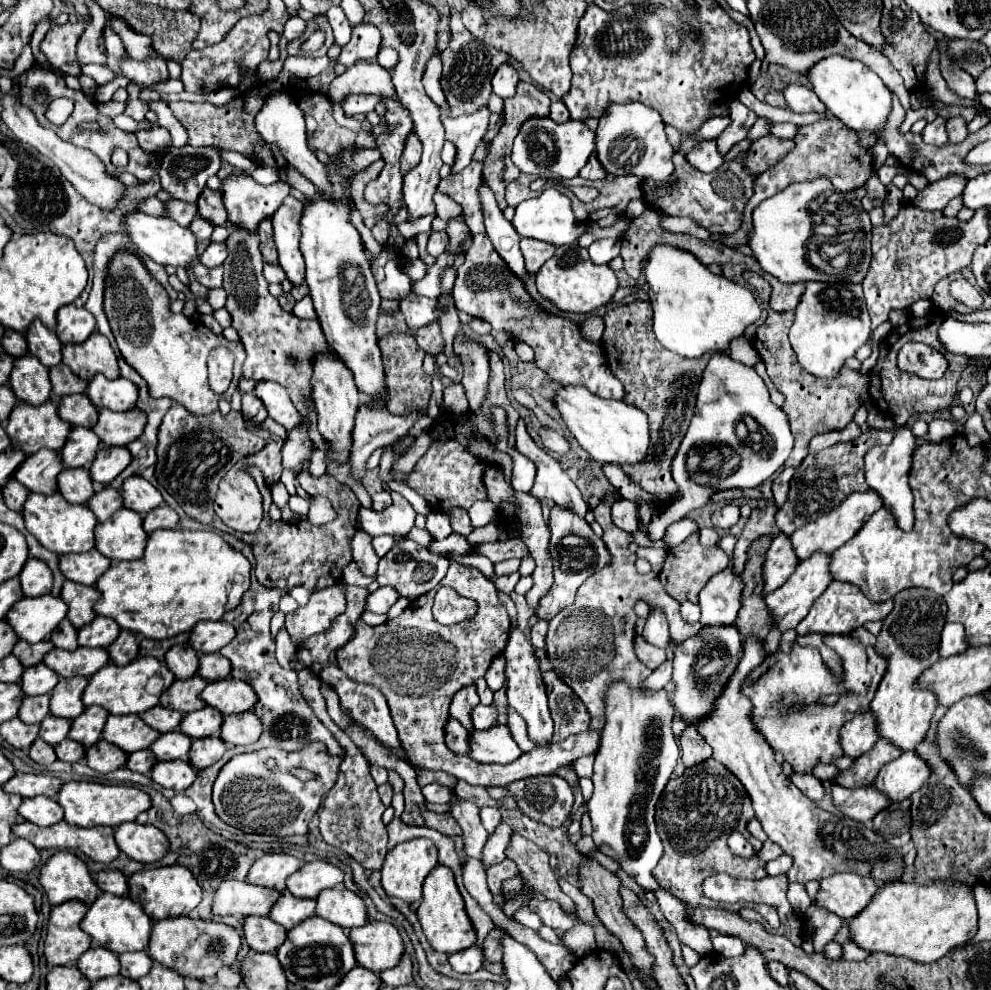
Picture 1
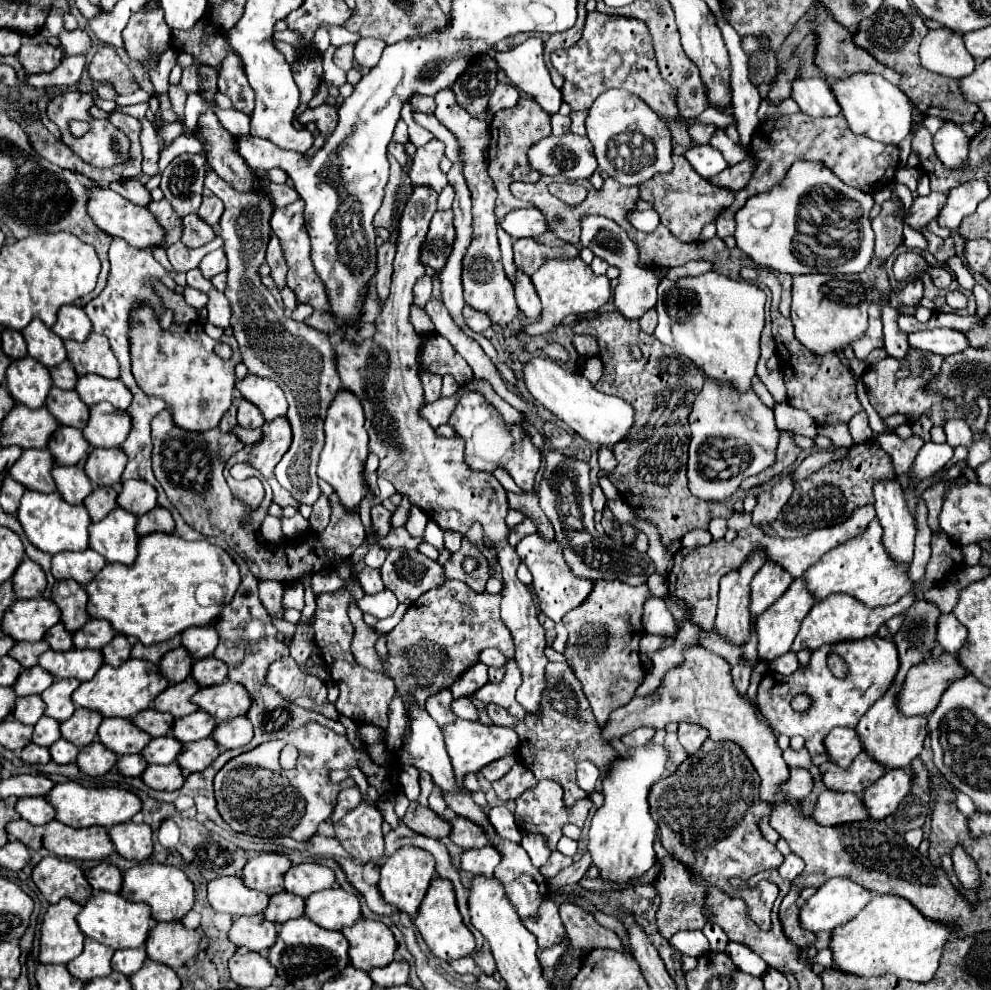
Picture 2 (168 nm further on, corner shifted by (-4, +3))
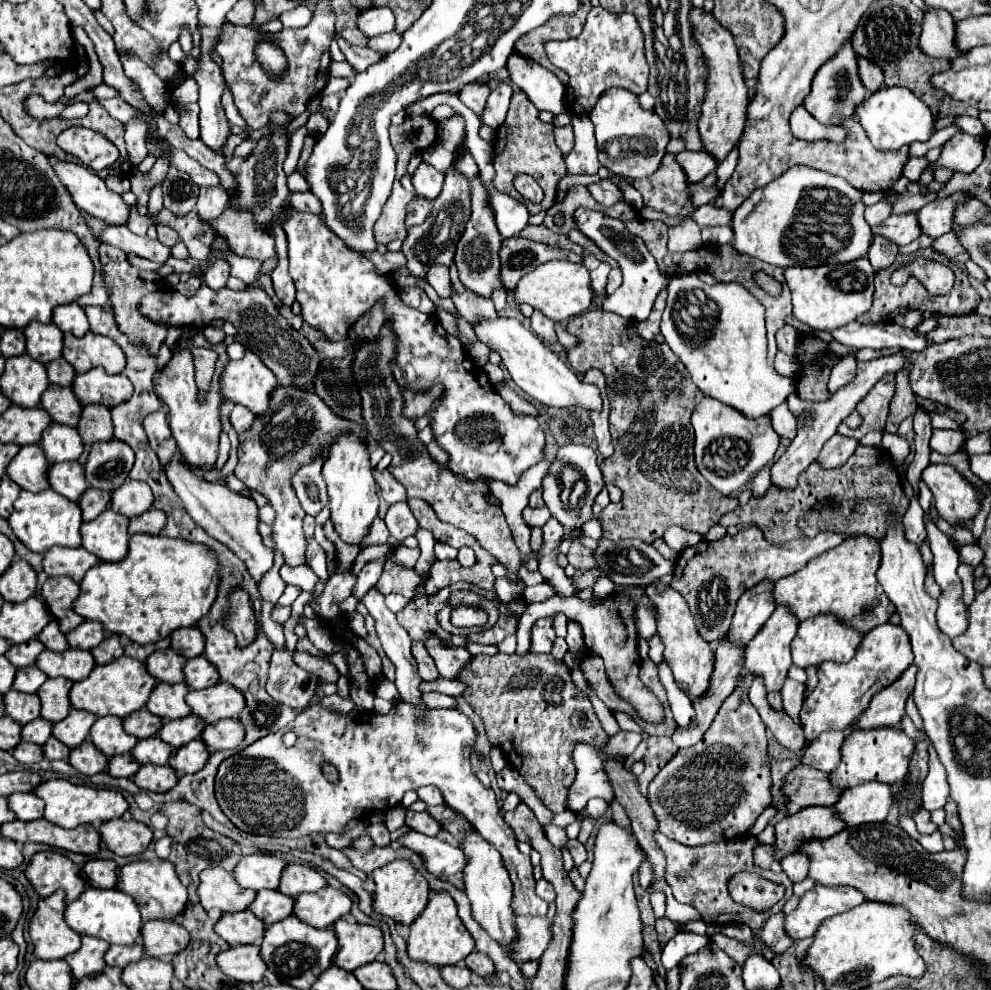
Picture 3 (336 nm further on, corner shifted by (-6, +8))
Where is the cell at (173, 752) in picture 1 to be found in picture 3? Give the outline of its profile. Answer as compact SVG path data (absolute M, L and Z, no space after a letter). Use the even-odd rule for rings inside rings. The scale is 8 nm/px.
M157 736L139 740L135 750L131 750L131 756L135 756L135 760L139 764L147 764L147 760L149 760L151 764L157 764L157 766L167 764L169 754L171 754L171 746L165 744L163 740L159 740Z

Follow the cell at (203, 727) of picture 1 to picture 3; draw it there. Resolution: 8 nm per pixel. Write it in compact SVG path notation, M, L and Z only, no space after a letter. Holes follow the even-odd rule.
M191 714L191 716L185 716L183 720L165 722L157 736L159 736L163 742L167 742L169 746L179 748L179 746L183 746L183 744L199 738L203 728L205 728L205 724L201 722L201 718L195 718L195 716Z

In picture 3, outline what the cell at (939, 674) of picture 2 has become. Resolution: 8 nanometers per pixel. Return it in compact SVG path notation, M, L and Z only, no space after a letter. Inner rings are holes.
M909 666L901 678L897 678L891 686L885 686L875 698L871 698L871 706L859 716L853 730L875 730L883 726L899 726L905 714L905 700L915 686L915 666Z

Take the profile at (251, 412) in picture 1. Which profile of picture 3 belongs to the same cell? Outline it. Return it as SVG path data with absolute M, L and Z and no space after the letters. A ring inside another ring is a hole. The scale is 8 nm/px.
M235 406L233 412L229 414L229 420L231 420L231 426L235 428L235 432L241 434L241 432L251 428L251 422L255 420L255 414L251 410L243 408L243 406Z

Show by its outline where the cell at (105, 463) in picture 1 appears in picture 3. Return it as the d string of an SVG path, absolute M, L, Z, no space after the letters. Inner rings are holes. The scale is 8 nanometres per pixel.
M115 438L107 442L95 442L83 466L87 484L113 492L127 480L133 462L135 454L125 442L119 442Z

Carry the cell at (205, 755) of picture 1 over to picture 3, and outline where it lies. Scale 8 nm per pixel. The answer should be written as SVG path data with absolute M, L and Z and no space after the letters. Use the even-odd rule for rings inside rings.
M197 738L197 740L173 750L173 754L169 758L169 766L181 774L195 774L205 766L207 758L209 758L209 752L207 752L205 744Z

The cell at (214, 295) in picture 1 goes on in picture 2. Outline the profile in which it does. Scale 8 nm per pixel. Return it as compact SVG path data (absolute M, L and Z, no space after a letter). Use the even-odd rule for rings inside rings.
M185 287L183 295L185 295L185 301L189 301L189 303L207 303L209 301L207 293L203 293L199 289L193 289L193 287Z

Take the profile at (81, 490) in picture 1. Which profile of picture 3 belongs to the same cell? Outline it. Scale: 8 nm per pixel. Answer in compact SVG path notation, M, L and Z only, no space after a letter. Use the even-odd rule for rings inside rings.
M61 462L61 464L51 464L47 472L47 480L51 490L57 494L65 496L67 500L77 502L81 494L87 490L83 466L79 462Z

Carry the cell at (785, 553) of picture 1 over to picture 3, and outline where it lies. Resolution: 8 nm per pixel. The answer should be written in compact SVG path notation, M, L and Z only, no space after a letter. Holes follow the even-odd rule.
M759 582L739 598L731 628L727 632L729 642L733 642L739 648L745 648L751 642L751 638L769 620L773 610L775 610L775 602L771 598L771 582ZM739 642L747 642L747 644L741 646Z

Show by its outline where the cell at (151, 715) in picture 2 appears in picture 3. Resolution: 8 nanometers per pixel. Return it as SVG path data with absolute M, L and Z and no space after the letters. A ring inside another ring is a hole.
M141 708L133 714L129 714L127 718L123 718L123 730L139 740L143 740L147 736L155 736L161 730L161 726L163 726L163 720L149 714L147 708Z

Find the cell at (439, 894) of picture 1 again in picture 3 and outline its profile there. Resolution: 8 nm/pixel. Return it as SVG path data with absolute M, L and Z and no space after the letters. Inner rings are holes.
M431 892L429 904L419 914L419 918L411 924L411 934L407 938L409 958L415 962L425 962L425 964L433 964L441 968L441 966L457 964L463 958L467 958L467 954L473 952L473 946L475 946L475 940L471 938L471 934L467 934L467 928L457 916L457 906L453 898L449 894Z

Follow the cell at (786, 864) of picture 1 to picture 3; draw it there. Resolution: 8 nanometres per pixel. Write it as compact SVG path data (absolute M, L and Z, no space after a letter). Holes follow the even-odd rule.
M803 852L791 854L791 856L787 856L787 858L781 860L781 868L783 868L783 872L789 876L791 882L801 882L801 880L807 878L809 858L807 858L807 854L803 854Z

